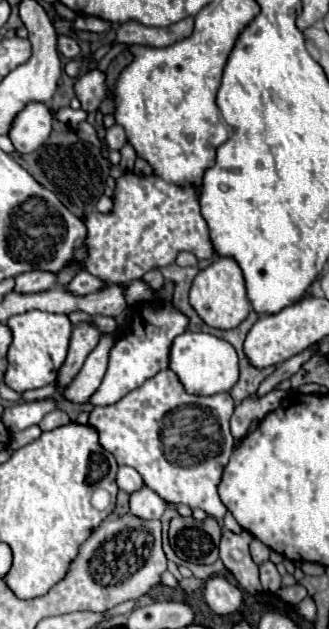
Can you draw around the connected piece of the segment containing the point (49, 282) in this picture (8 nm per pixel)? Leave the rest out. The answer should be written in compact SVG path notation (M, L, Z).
M28 271L16 277L18 293L42 293L56 285L56 275L50 271Z

